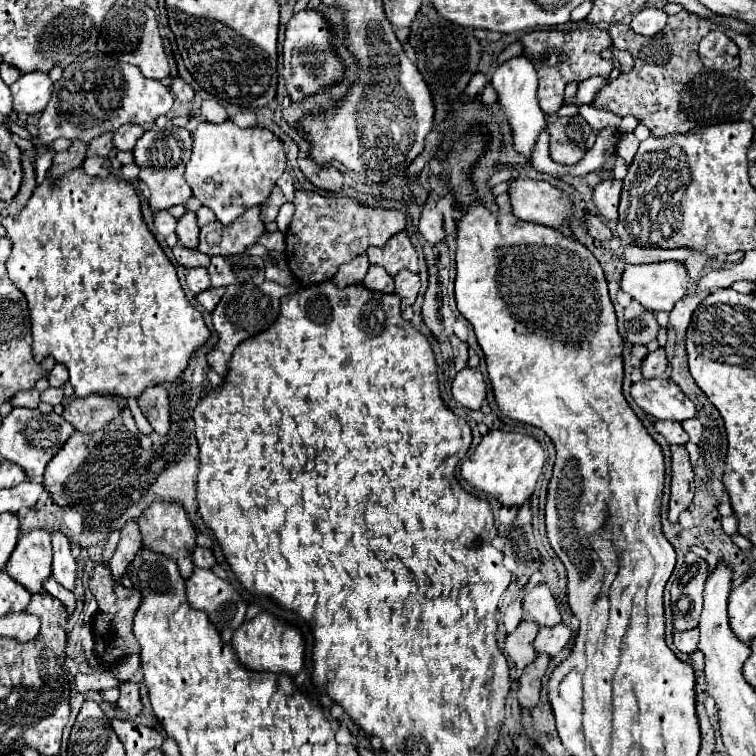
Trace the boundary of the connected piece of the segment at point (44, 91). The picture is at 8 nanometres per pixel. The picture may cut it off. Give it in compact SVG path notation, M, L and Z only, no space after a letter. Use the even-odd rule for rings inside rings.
M35 71L21 75L9 89L13 95L13 111L35 115L47 107L53 93L53 81L47 73Z

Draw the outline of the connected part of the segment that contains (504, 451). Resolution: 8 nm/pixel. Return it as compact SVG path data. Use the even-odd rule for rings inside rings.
M489 431L477 449L463 461L461 477L477 491L495 497L503 507L521 507L535 491L545 463L545 451L537 439L521 433Z

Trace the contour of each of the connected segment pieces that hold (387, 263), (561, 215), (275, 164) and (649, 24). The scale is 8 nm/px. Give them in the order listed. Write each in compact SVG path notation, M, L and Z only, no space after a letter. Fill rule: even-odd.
M401 231L399 235L393 235L385 247L369 247L367 257L371 265L385 267L385 271L391 277L395 277L401 269L419 273L417 253L405 231Z
M515 177L509 179L509 203L513 215L523 221L533 221L541 225L555 227L571 235L567 221L571 217L571 201L565 197L563 191L553 187L547 181L537 183L539 179Z
M225 121L221 125L215 123L201 123L193 133L193 155L185 169L185 179L193 189L193 197L201 201L201 205L209 207L217 221L223 225L231 225L237 217L241 217L249 207L263 205L269 197L271 189L275 187L277 179L285 171L285 151L283 143L265 127L251 127L241 129L233 121Z
M649 7L649 9L641 9L637 15L633 15L629 27L637 33L637 35L655 35L659 33L667 23L667 15L661 9Z

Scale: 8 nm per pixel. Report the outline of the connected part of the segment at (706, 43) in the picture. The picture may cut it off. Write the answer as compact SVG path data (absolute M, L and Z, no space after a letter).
M711 31L705 35L699 43L699 55L701 63L715 71L737 69L741 63L737 45L723 31Z

